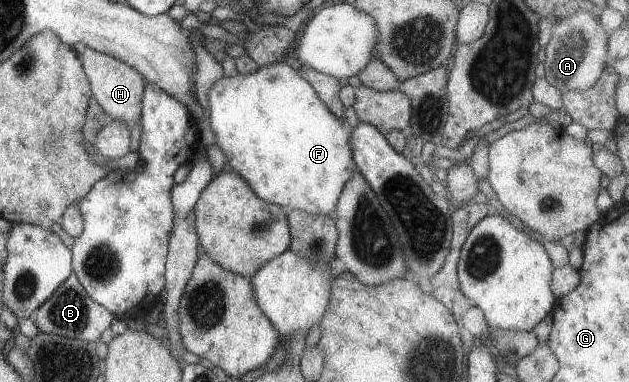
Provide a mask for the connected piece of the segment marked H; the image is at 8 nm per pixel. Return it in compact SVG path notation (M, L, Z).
M80 48L81 65L89 82L90 93L102 110L111 118L122 119L129 127L140 119L141 100L145 81L142 75L122 61L92 50Z

